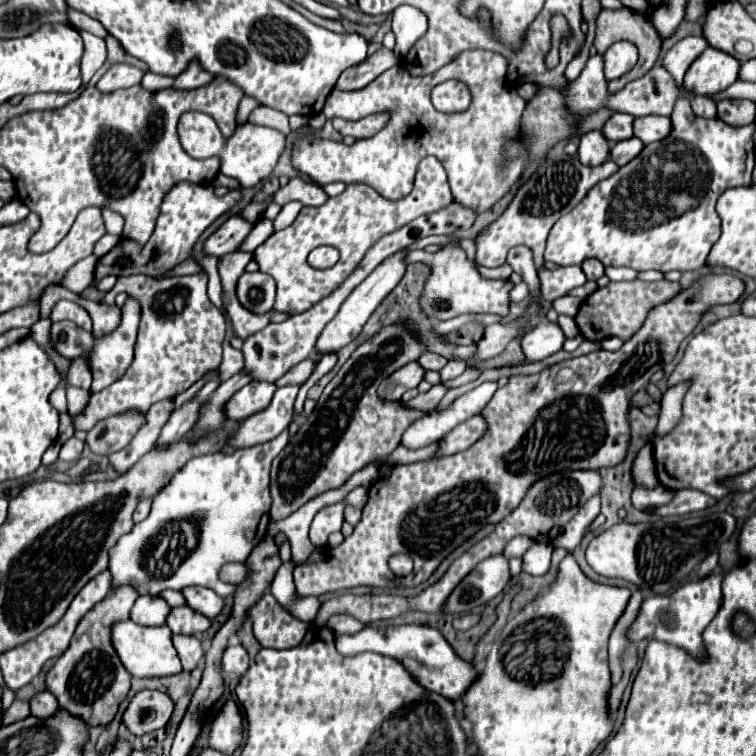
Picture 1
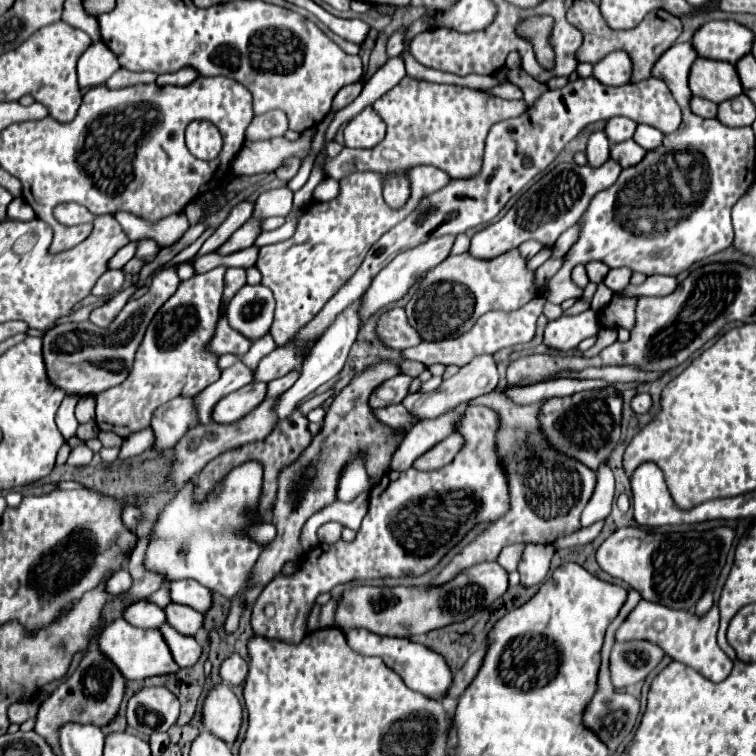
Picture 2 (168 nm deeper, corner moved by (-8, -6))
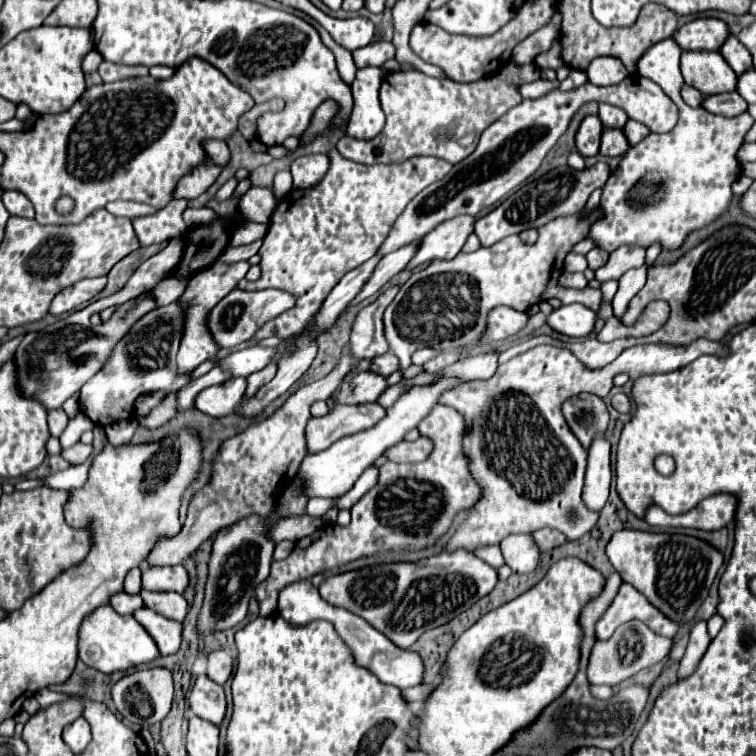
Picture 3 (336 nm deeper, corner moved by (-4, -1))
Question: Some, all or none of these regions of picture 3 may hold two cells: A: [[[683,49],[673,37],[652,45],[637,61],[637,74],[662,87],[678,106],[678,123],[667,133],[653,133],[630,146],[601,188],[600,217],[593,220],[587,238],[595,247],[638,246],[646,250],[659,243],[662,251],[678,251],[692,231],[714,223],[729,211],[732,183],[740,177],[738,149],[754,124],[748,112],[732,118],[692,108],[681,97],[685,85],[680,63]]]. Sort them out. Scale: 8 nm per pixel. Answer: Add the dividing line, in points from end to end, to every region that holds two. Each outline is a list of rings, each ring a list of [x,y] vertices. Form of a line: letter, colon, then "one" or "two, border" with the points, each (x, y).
A: one

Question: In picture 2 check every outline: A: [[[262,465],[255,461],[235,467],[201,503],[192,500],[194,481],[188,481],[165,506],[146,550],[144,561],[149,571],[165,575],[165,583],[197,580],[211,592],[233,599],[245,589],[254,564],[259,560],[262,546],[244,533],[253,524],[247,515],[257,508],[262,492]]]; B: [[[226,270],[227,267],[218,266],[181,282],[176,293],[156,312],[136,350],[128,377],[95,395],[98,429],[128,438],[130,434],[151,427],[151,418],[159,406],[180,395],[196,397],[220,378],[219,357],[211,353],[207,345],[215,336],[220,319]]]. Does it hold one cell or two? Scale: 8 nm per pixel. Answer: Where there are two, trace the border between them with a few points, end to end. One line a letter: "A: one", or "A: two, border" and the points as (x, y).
A: one
B: one

